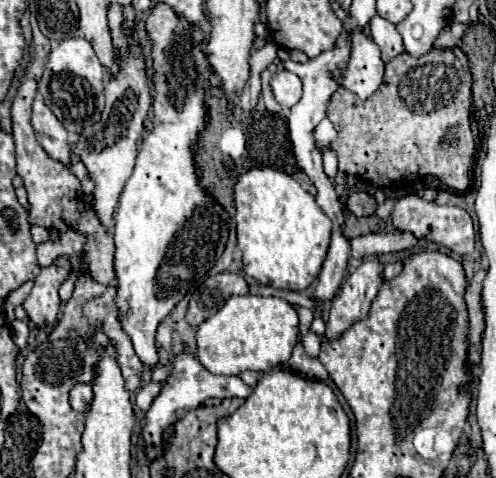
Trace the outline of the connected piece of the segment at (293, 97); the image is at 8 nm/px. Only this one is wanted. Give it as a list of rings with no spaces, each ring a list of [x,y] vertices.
[[[280,70],[272,78],[272,90],[276,100],[283,106],[282,117],[287,118],[290,109],[302,98],[302,82],[296,74],[288,70]]]

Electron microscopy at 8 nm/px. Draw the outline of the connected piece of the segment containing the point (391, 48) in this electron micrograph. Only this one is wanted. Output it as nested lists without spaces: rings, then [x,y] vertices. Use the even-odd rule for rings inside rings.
[[[374,16],[370,20],[370,36],[374,38],[374,42],[380,46],[382,50],[382,60],[384,62],[390,62],[394,56],[402,54],[404,52],[404,46],[402,46],[402,36],[398,34],[396,26],[388,20],[384,20],[382,16]]]

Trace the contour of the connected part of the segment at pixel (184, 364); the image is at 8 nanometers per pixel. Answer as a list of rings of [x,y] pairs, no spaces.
[[[184,350],[182,354],[172,358],[172,370],[166,378],[166,384],[162,388],[162,392],[158,394],[158,398],[152,402],[150,410],[146,412],[146,426],[142,430],[142,440],[150,444],[150,452],[148,458],[154,460],[158,454],[164,452],[164,432],[170,424],[174,424],[174,420],[180,420],[186,412],[190,412],[192,408],[198,408],[206,398],[248,398],[252,394],[252,388],[248,384],[244,384],[238,376],[220,376],[220,374],[212,374],[206,372],[206,368],[202,368],[202,364],[198,364],[198,360],[194,360],[194,356]]]

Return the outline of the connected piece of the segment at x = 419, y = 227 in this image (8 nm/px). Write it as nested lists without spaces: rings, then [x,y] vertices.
[[[418,194],[402,196],[396,200],[394,210],[392,210],[392,224],[400,232],[410,232],[414,238],[428,238],[440,246],[446,246],[451,254],[462,257],[474,252],[476,246],[476,232],[474,232],[474,222],[470,214],[464,208],[458,206],[438,206]]]

